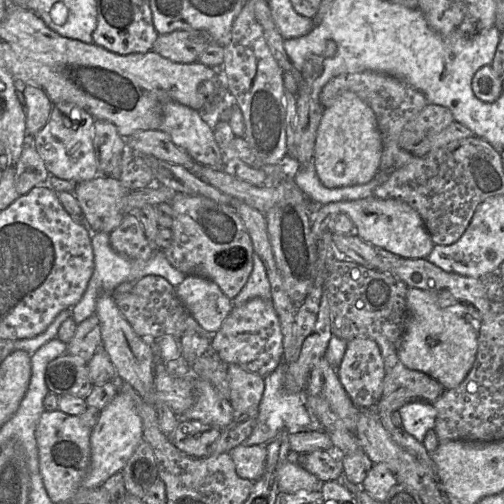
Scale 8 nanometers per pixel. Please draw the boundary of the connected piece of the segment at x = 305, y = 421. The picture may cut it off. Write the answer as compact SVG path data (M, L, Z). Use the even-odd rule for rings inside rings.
M282 360L273 372L263 377L265 387L259 403L256 423L249 437L241 443L242 445L265 445L284 430L289 433L297 433L321 429L317 423L314 423L314 417L307 409L303 395L285 389L285 371L284 361Z

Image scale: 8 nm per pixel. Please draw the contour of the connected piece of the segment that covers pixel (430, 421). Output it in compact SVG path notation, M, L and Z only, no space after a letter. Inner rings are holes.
M413 401L403 405L399 410L403 429L423 443L426 433L435 428L437 411L432 404Z

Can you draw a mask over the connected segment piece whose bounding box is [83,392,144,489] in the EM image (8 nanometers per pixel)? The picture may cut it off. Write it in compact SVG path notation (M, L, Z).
M118 392L113 400L101 410L97 424L91 430L91 461L83 486L88 489L103 486L108 478L121 472L142 440L144 440L142 420L135 409L133 400L128 394Z

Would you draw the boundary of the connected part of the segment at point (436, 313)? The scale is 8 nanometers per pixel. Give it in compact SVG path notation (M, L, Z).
M408 287L408 319L398 356L407 368L426 373L449 390L459 386L473 367L479 326L464 318L468 313L466 306L451 304L454 302L447 297L443 300L449 307L441 307L437 297L428 291Z

